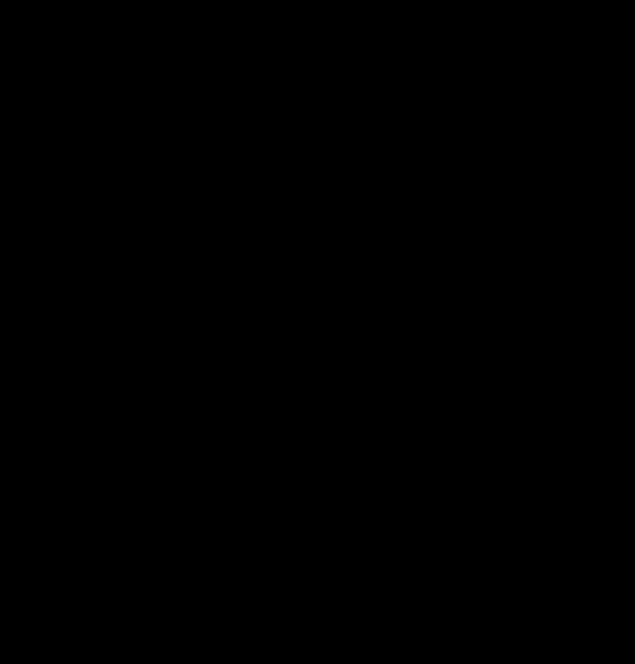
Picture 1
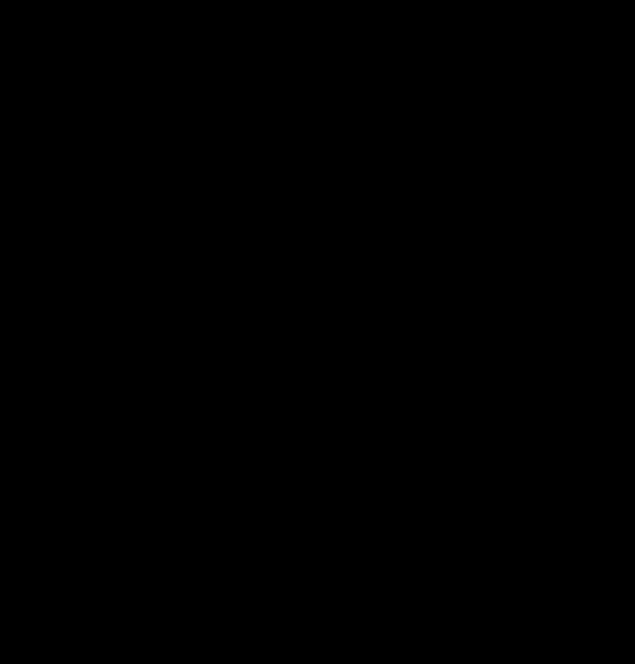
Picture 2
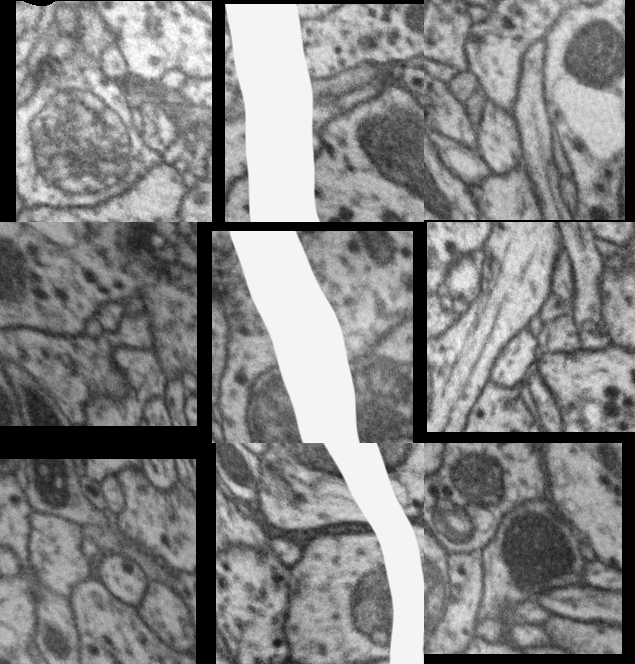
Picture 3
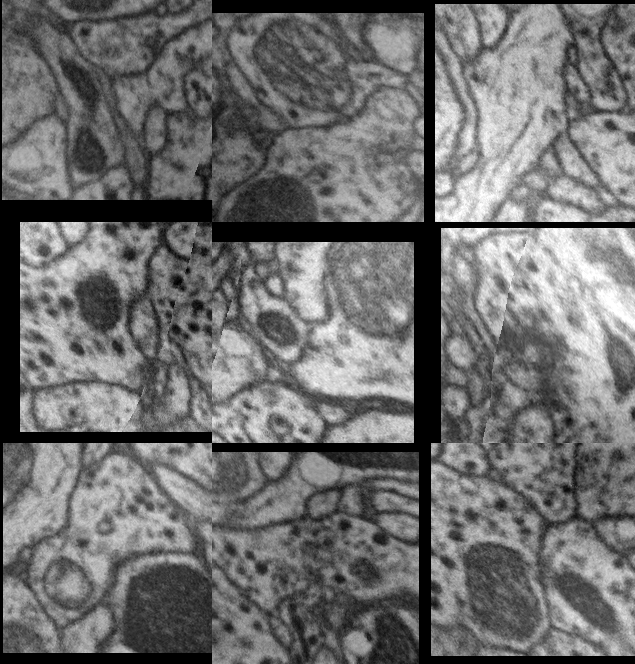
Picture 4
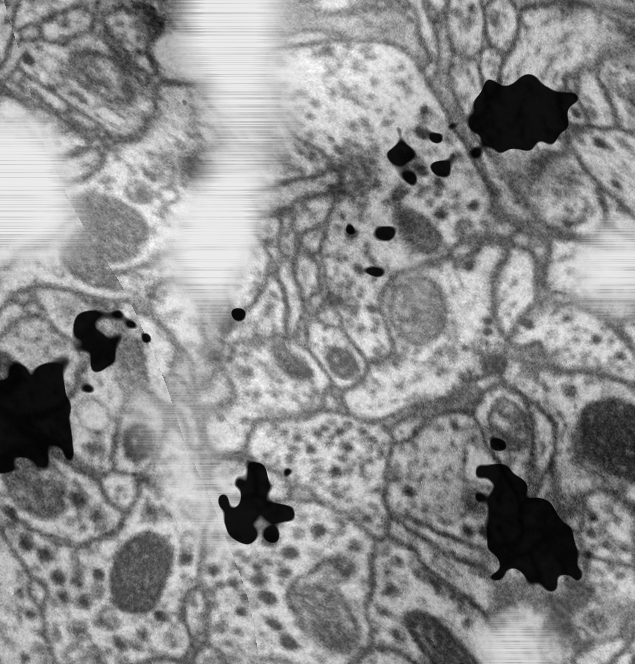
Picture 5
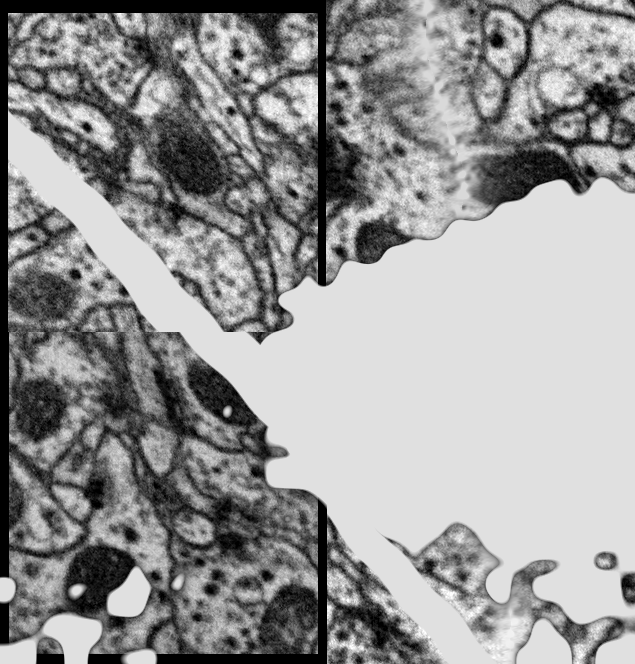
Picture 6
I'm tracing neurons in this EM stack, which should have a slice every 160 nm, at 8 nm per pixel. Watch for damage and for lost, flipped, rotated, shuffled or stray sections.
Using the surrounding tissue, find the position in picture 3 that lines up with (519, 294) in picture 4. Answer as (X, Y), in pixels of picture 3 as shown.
(324, 199)

